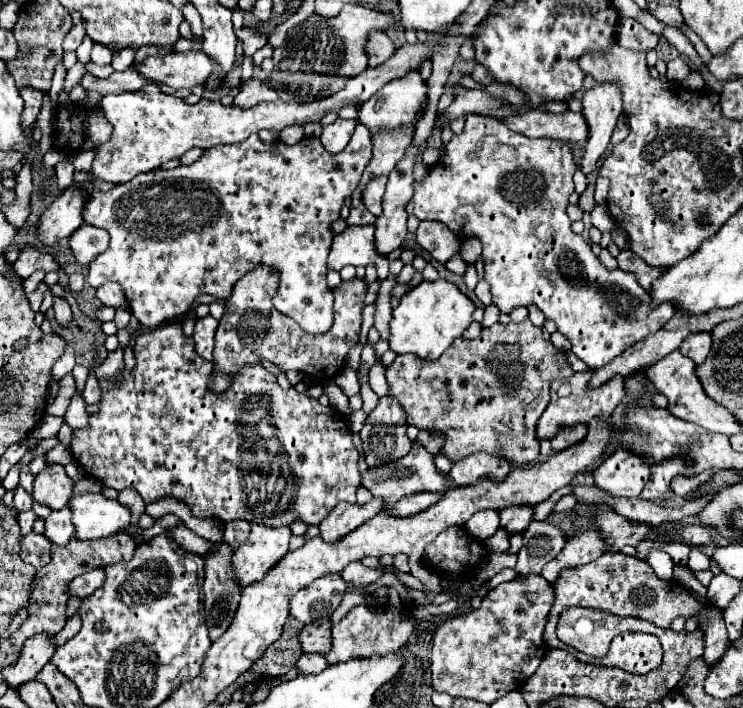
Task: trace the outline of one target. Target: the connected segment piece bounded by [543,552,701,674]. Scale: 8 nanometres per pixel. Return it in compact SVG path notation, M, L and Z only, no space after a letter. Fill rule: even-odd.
M603 554L601 558L597 558L595 562L589 562L587 566L579 566L579 570L563 570L563 574L559 574L559 582L555 582L555 604L551 608L551 614L547 618L547 626L543 632L545 644L549 648L565 648L567 652L571 652L577 660L589 662L589 664L603 664L603 666L617 666L635 674L645 674L651 670L651 660L627 660L627 656L603 656L603 658L595 658L595 656L587 656L581 654L579 650L563 644L557 634L555 634L555 624L557 624L557 616L559 612L563 612L567 606L591 606L591 608L599 608L617 616L637 616L643 620L649 620L661 628L669 628L671 622L679 616L693 616L699 614L701 604L695 602L695 598L691 598L687 594L687 590L683 590L677 582L673 580L661 580L653 568L635 556L625 556L625 554Z

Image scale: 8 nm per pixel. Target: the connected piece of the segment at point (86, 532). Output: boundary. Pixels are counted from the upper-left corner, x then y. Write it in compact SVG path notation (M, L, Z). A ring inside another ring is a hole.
M83 494L69 500L75 522L75 538L97 540L127 528L131 522L129 506L109 500L103 494Z

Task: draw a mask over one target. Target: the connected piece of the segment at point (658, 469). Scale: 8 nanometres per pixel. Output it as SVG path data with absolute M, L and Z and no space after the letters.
M679 458L651 466L651 480L647 484L647 490L641 492L641 496L651 502L669 502L675 496L675 492L671 490L671 480L677 474L683 474L683 470L685 466L683 462L679 462Z

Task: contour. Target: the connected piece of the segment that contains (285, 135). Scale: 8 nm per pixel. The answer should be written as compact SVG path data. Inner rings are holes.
M287 126L279 132L279 140L285 144L295 144L303 138L303 128L301 126Z

